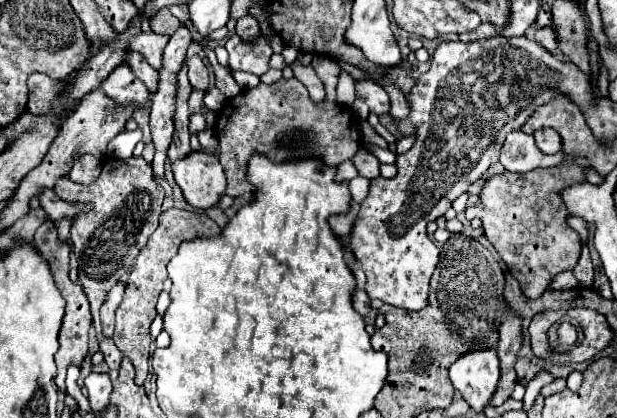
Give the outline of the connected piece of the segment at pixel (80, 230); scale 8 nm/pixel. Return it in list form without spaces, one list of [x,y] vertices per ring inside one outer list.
[[[106,156],[102,162],[102,172],[92,184],[76,184],[70,178],[60,178],[54,186],[54,192],[66,202],[92,204],[92,210],[78,214],[78,218],[72,220],[70,242],[78,258],[78,276],[82,288],[92,306],[100,350],[104,352],[104,360],[110,366],[110,370],[118,370],[122,362],[122,352],[114,346],[112,338],[102,338],[100,306],[108,290],[128,272],[132,260],[144,248],[148,236],[158,228],[164,190],[156,184],[152,176],[152,166],[142,156],[132,156],[128,160]]]

